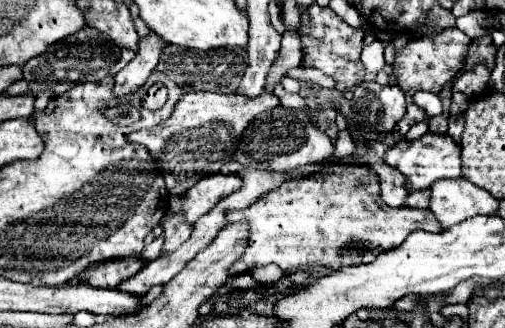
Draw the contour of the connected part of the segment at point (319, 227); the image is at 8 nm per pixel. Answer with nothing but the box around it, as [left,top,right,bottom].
[227,161,441,275]

